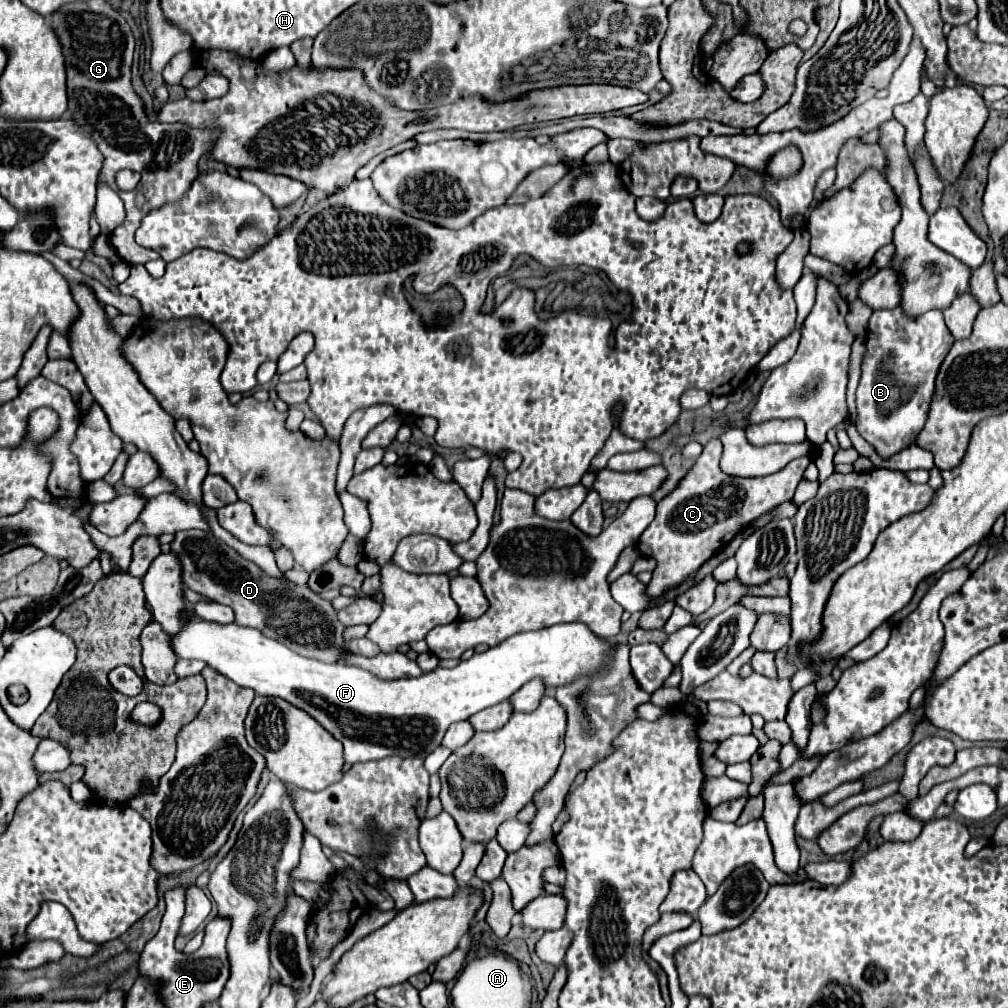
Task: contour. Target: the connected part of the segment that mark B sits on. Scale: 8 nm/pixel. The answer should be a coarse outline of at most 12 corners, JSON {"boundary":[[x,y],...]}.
{"boundary":[[941,310],[871,314],[855,426],[915,442],[953,342]]}

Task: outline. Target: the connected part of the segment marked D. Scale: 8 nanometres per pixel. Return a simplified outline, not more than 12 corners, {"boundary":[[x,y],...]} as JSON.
{"boundary":[[205,530],[171,552],[183,584],[301,656],[337,662],[331,602],[269,578]]}

